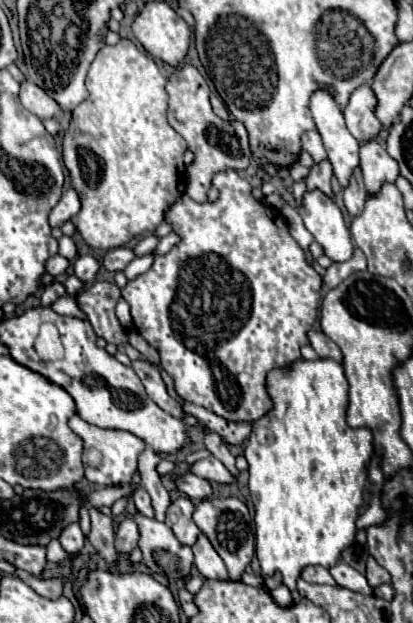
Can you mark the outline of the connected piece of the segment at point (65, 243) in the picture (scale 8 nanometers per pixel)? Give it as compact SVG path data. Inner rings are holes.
M62 236L58 240L58 244L60 244L60 250L58 250L60 256L64 256L66 260L74 260L76 258L76 246L74 246L74 242L68 236Z

